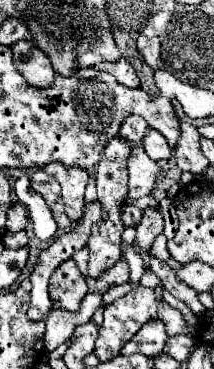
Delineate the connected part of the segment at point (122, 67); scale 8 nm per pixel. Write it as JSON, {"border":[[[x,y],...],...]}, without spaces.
{"border":[[[121,58],[117,62],[101,62],[101,64],[97,64],[97,68],[113,74],[117,78],[117,82],[127,88],[139,88],[139,78],[135,74],[135,68],[125,58]]]}

